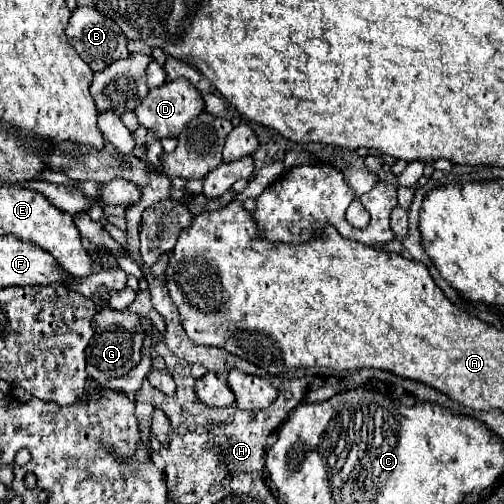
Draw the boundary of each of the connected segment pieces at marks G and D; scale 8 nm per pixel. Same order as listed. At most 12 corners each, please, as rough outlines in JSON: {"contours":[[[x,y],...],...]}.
{"contours":[[[131,311],[95,313],[85,349],[97,383],[141,361],[145,331]],[[187,79],[151,89],[135,115],[159,139],[177,137],[205,105]]]}

